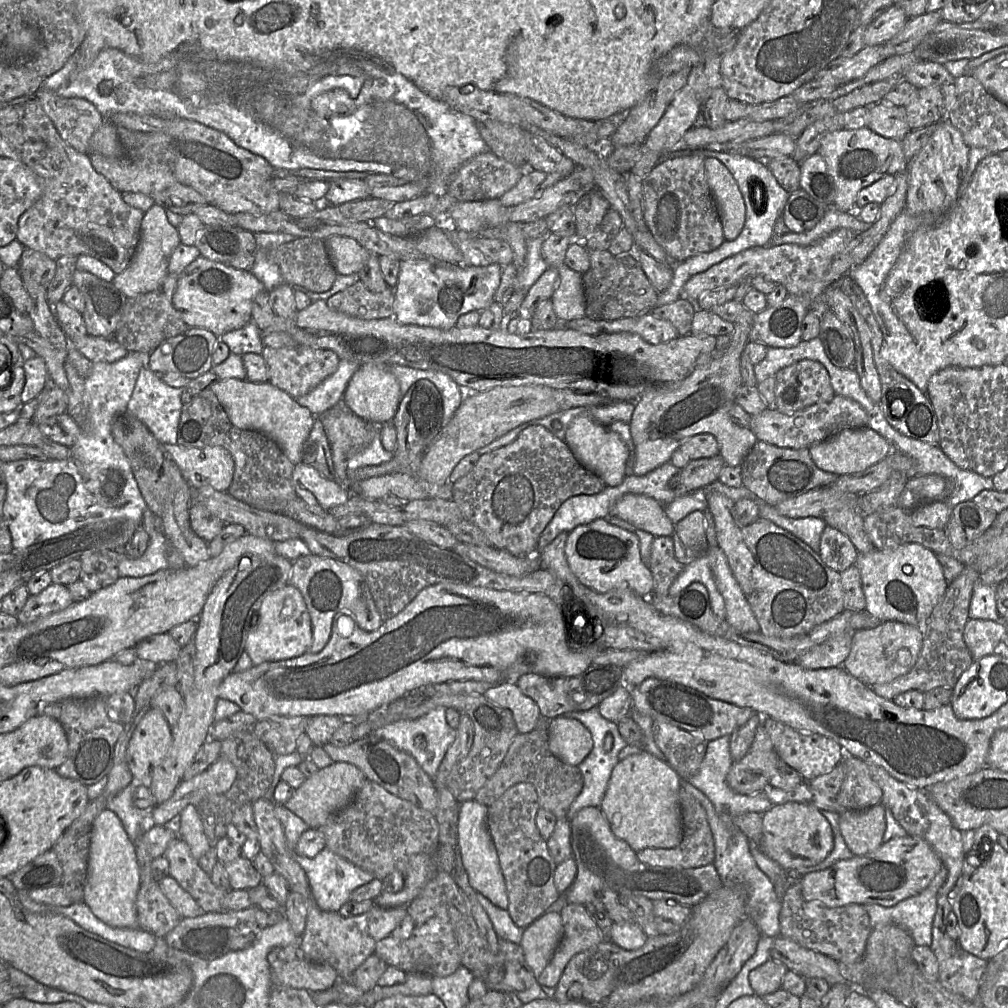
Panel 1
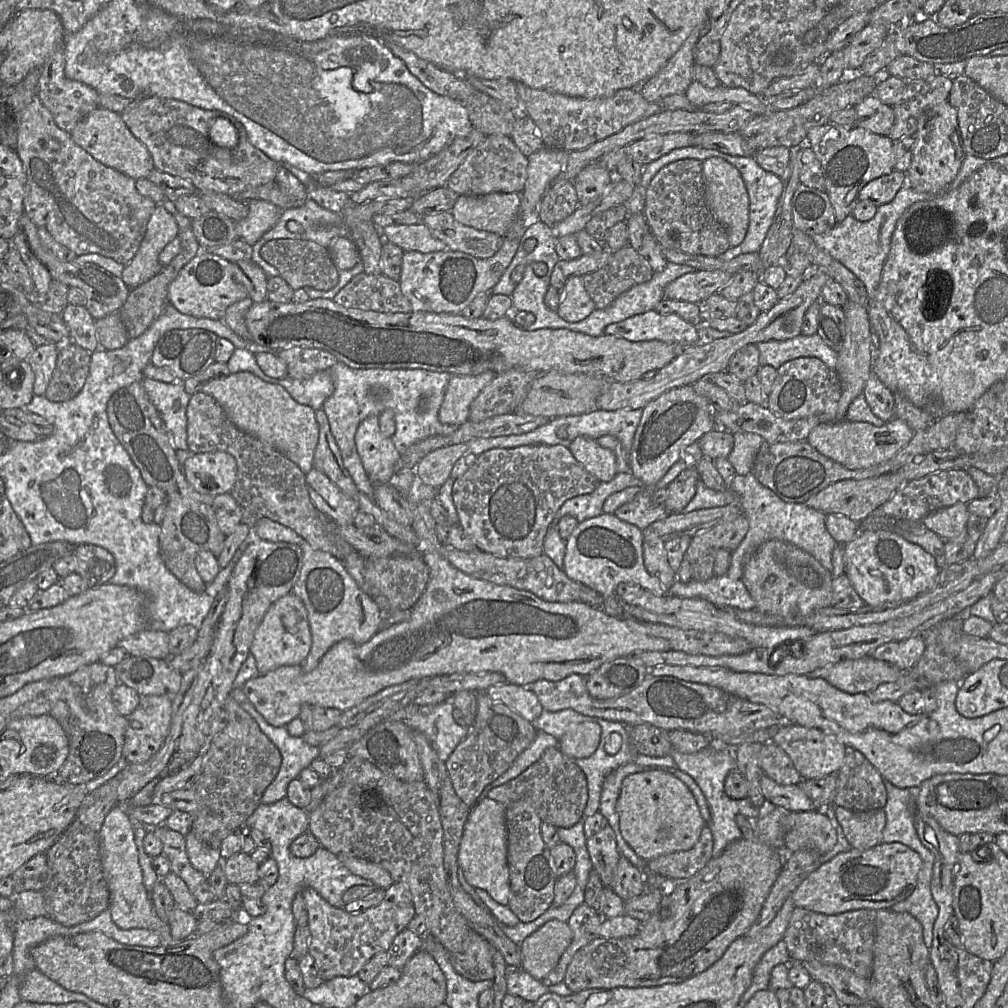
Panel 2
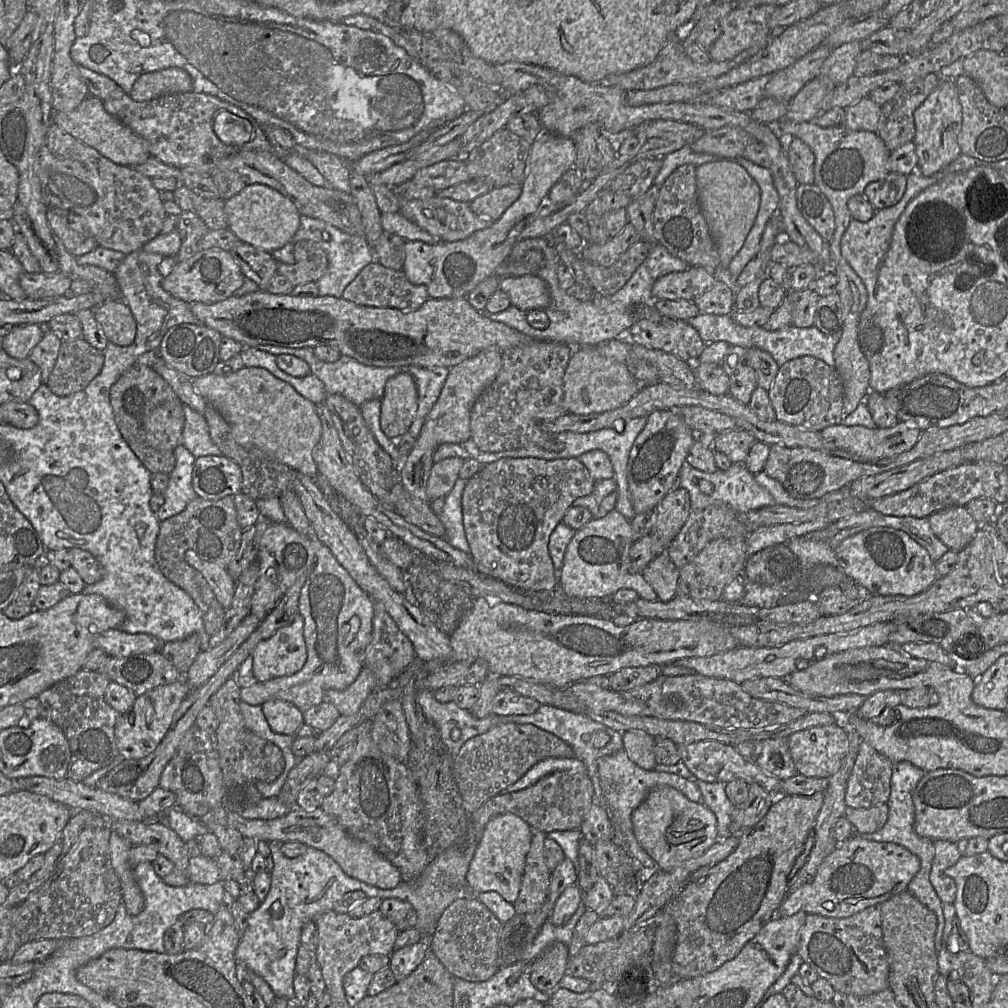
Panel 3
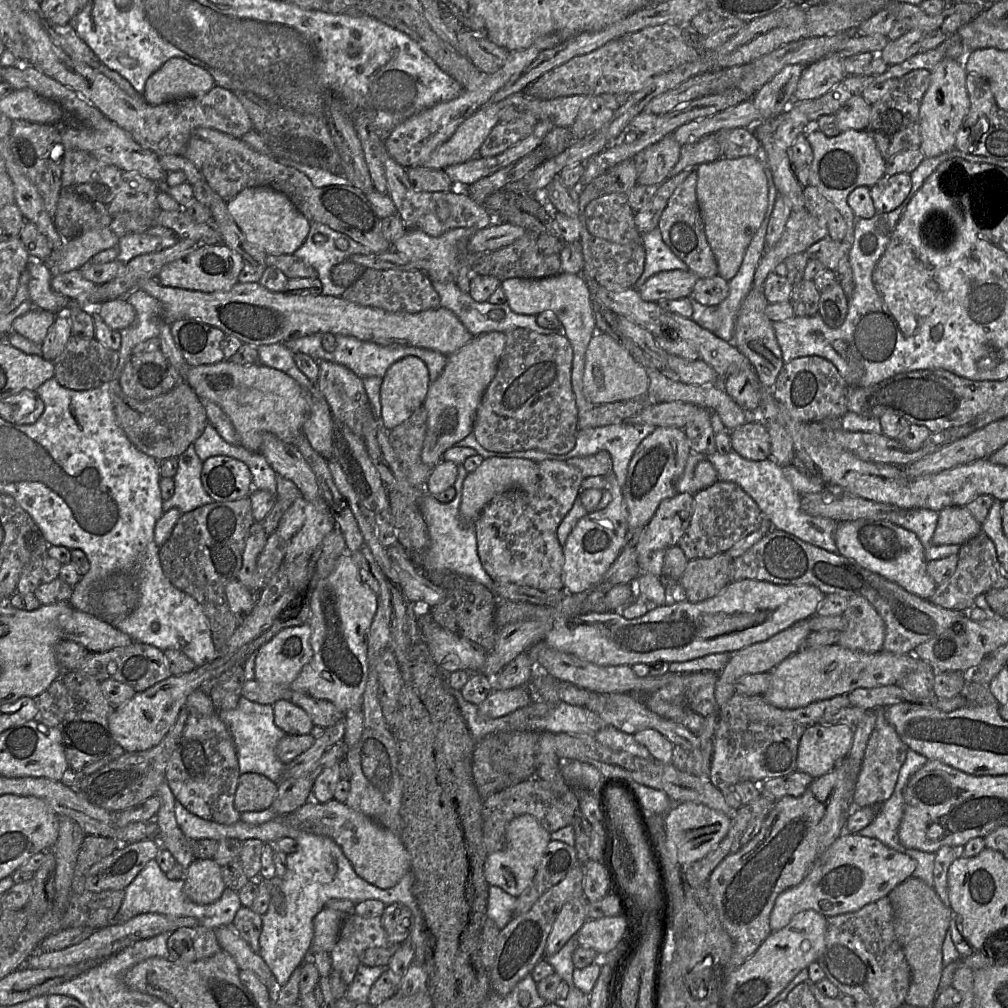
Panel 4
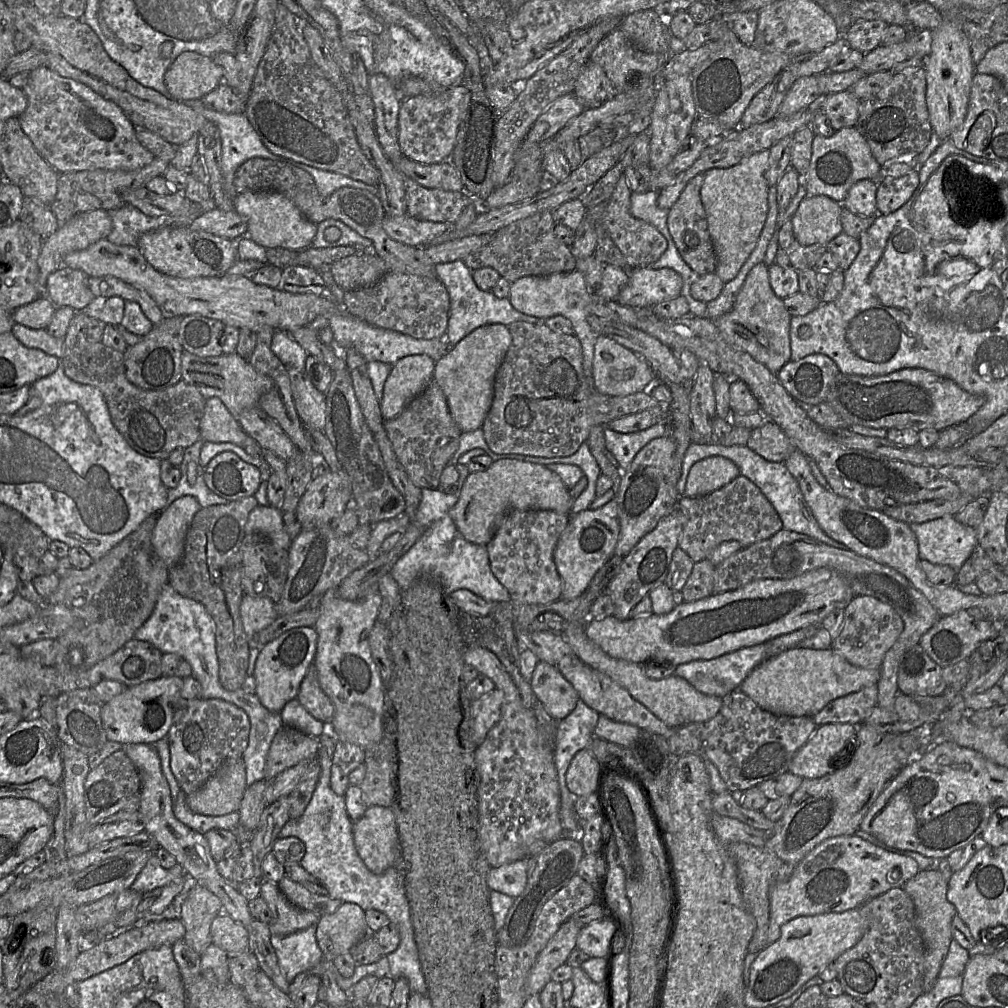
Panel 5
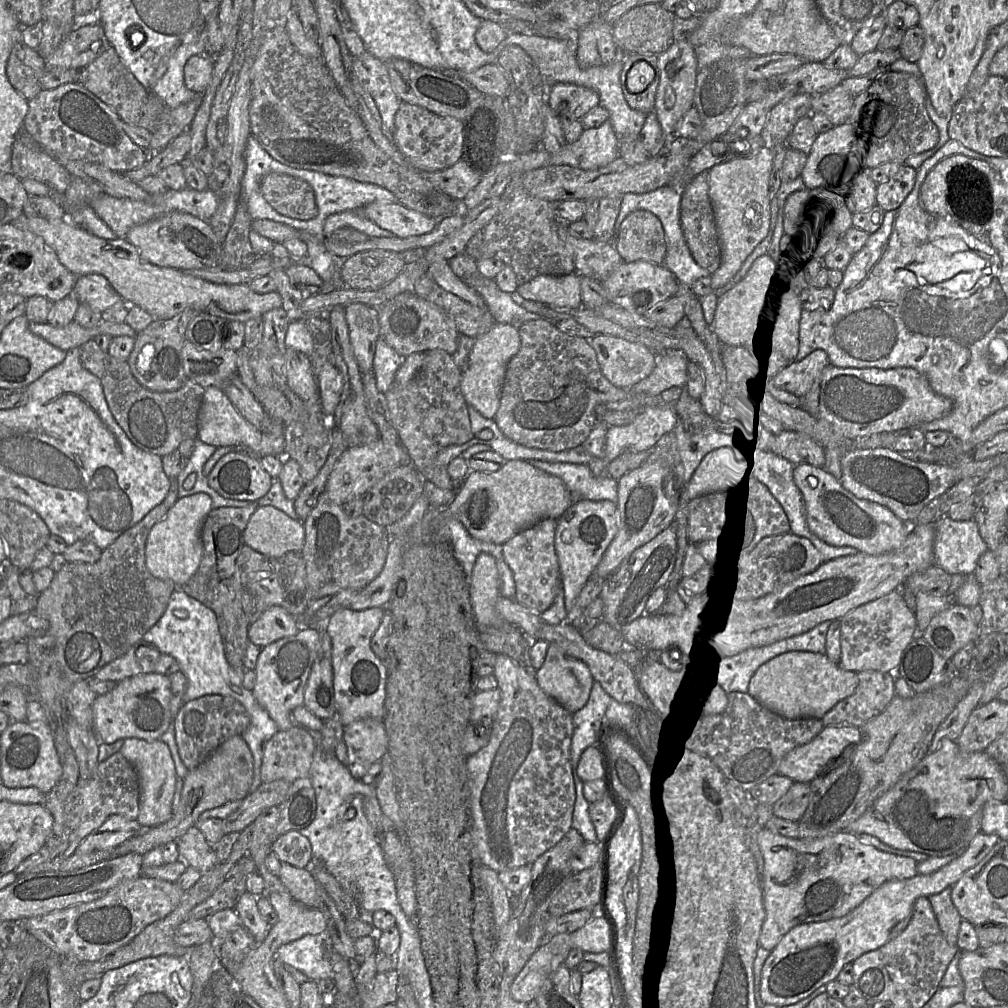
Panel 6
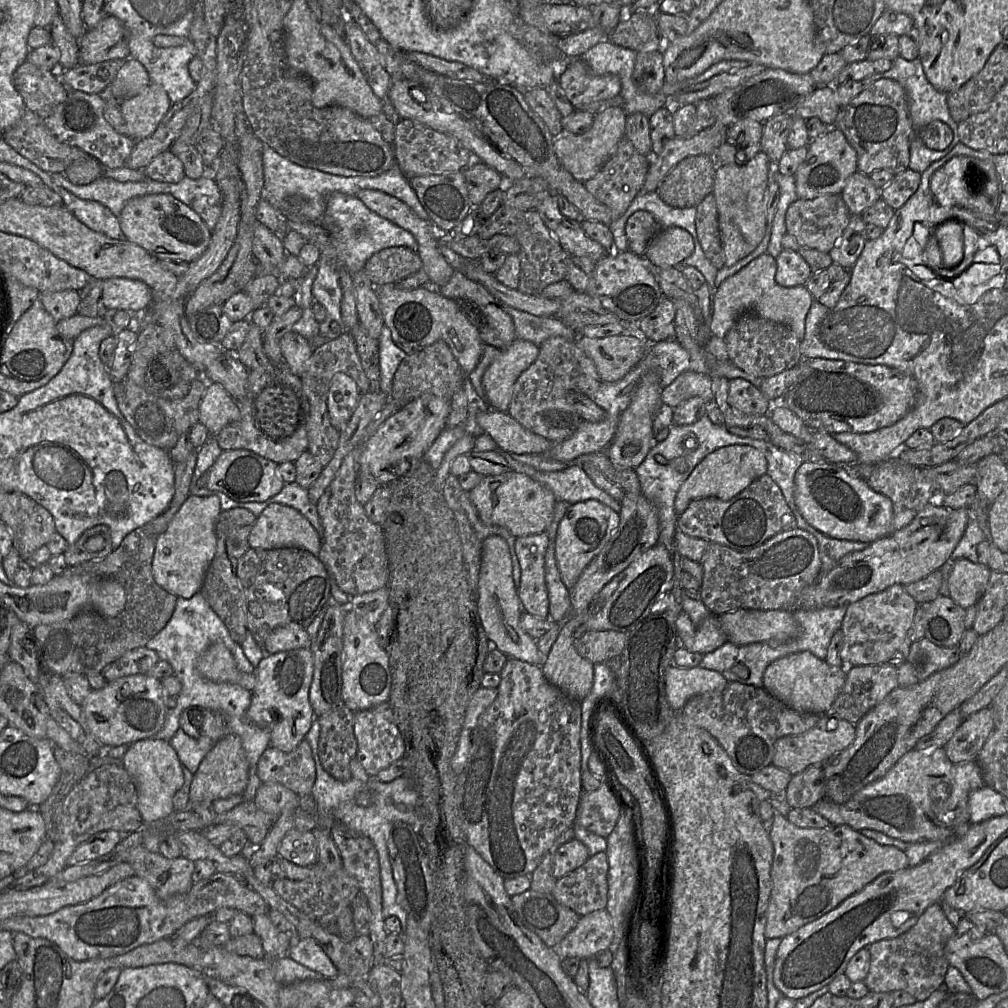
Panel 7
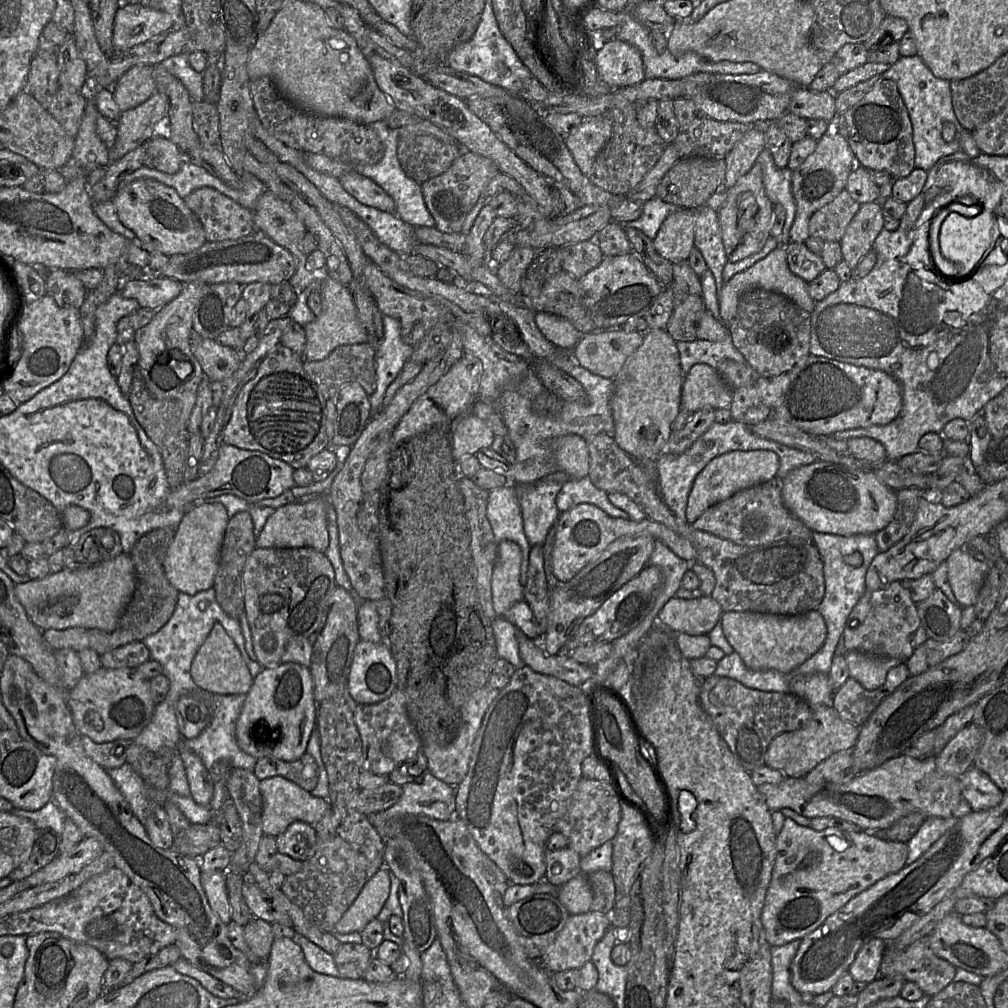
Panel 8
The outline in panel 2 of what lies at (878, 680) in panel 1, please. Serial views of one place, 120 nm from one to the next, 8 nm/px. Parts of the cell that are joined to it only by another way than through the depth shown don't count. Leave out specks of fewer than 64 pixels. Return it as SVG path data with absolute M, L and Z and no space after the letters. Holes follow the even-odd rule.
M921 634L891 641L880 645L870 653L870 656L895 665L903 671L908 671L921 658L925 650L925 640Z

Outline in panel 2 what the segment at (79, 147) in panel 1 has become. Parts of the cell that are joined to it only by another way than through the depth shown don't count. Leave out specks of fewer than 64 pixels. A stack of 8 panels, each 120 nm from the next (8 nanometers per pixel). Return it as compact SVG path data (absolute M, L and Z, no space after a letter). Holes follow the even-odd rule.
M62 46L56 49L41 67L37 96L51 112L57 126L71 133L83 118L99 107L99 94L82 82L68 79L65 75L65 65L65 50Z

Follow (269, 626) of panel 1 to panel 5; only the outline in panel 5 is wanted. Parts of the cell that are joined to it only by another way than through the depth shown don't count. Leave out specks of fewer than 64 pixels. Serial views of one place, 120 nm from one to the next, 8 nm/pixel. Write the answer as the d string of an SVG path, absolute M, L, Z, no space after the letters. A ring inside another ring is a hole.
M298 627L260 649L253 674L256 682L255 695L269 711L279 714L287 702L296 699L303 678L310 665L313 665L317 639L313 627Z

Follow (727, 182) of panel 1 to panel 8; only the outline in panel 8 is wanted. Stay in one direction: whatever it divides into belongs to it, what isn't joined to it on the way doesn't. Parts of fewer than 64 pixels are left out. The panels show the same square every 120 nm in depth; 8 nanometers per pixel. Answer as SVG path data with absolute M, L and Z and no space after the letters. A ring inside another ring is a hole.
M758 162L734 186L725 189L725 193L725 201L718 209L722 242L728 261L738 262L759 252L765 245L771 235L774 204L766 195L763 172Z

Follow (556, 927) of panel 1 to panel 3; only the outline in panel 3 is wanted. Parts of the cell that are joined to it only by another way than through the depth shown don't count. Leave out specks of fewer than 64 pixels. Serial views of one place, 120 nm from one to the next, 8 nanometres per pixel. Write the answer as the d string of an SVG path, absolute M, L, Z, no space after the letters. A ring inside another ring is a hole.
M554 942L531 962L530 980L540 991L552 993L567 973L569 962L568 946Z

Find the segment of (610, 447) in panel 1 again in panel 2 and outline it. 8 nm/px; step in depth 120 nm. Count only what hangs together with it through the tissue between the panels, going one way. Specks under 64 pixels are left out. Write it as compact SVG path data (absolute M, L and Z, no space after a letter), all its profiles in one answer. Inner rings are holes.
M578 436L571 442L568 449L575 459L600 482L609 482L617 474L614 452L600 446L596 439Z

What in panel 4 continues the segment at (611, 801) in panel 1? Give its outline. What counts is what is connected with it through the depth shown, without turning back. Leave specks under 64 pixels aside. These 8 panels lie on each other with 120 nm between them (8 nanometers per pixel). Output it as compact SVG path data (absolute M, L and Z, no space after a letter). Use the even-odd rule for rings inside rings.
M694 802L674 803L664 819L666 840L676 846L677 861L687 867L706 857L718 847L727 835L731 819L703 804Z

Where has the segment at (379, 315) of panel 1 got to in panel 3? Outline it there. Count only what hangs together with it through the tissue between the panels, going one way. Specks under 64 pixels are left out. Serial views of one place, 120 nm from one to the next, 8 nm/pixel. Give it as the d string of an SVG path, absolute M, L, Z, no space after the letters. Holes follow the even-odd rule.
M376 261L366 265L358 273L341 297L359 305L391 307L402 311L416 310L430 299L425 285L414 285L407 279L403 270L387 268Z

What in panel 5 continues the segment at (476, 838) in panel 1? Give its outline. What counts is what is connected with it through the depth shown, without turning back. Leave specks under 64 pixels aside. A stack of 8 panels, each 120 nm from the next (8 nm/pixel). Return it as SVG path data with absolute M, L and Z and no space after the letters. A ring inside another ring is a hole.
M522 859L499 867L491 867L487 884L490 890L518 897L525 889L528 878L529 859Z

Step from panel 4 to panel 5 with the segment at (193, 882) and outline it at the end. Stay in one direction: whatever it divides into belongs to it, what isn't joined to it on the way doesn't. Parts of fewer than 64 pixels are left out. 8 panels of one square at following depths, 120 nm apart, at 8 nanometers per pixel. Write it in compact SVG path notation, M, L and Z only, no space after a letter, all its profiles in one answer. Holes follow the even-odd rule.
M187 878L182 891L188 891L180 911L185 927L184 940L200 955L212 943L211 923L223 912L223 905L218 896L193 878Z

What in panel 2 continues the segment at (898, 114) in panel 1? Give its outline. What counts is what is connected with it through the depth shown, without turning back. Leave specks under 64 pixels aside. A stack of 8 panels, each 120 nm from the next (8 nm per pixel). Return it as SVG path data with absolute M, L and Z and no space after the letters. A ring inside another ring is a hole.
M870 95L854 106L856 111L855 126L875 134L888 136L895 115L892 106L883 103L877 96Z

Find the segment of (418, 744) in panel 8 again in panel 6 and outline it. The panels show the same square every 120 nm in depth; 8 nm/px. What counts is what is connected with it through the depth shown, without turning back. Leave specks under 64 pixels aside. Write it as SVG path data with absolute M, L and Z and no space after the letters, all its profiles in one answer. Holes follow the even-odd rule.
M364 718L345 726L343 742L347 748L347 768L356 779L361 779L388 752L388 738L381 719Z

